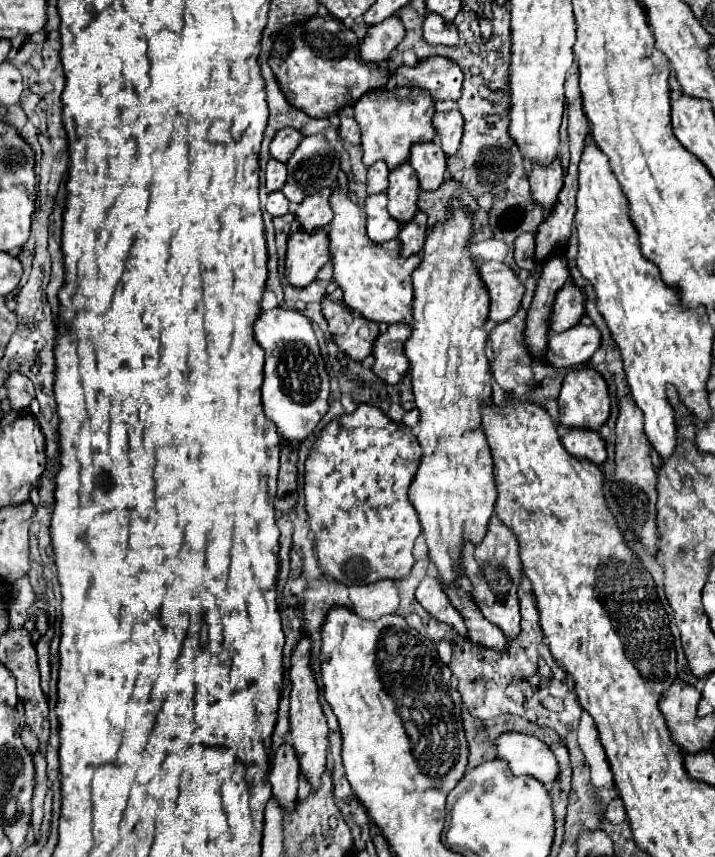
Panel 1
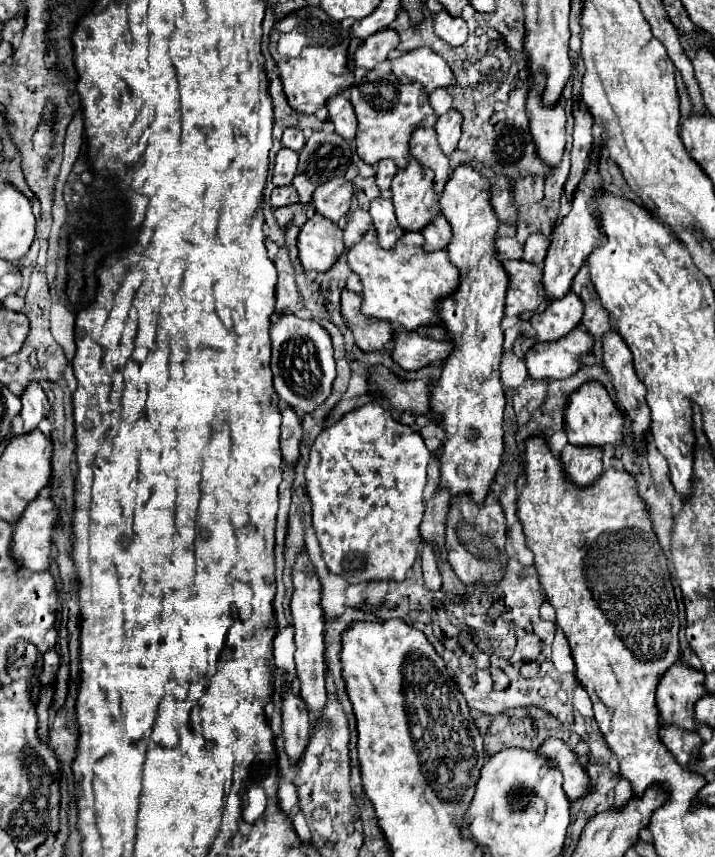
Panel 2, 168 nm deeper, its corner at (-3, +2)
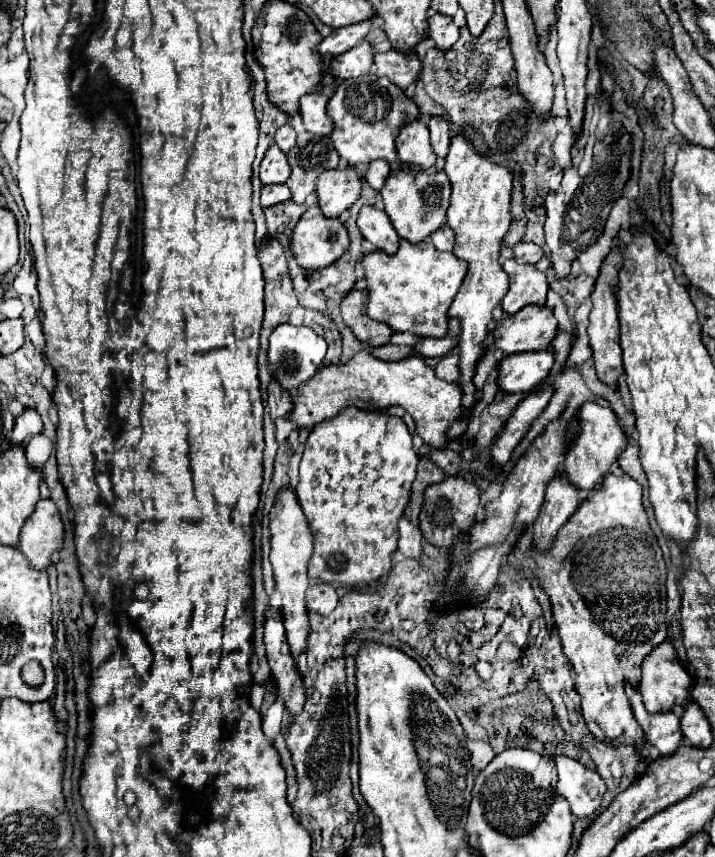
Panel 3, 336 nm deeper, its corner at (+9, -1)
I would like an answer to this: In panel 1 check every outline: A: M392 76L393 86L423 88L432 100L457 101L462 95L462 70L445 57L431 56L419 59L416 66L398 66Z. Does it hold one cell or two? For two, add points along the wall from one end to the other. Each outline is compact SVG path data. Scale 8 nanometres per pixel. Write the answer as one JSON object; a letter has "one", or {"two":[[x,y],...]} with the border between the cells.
{"A":"one"}

